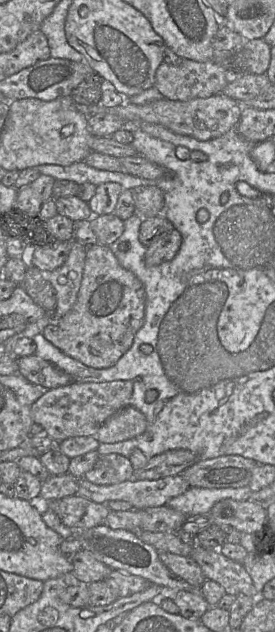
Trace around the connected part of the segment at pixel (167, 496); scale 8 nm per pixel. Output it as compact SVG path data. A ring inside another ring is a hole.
M181 475L158 480L127 480L112 485L96 485L81 479L75 495L102 504L116 500L126 501L134 510L142 510L165 506L169 500L183 494L189 488L189 483Z

